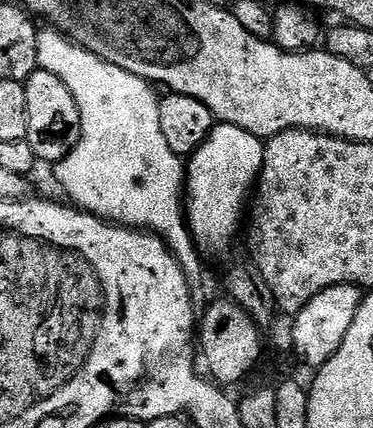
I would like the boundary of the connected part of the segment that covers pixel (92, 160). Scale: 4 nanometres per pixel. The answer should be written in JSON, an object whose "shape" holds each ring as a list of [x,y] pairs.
{"shape":[[[53,26],[42,27],[37,33],[37,67],[40,71],[55,74],[69,87],[81,115],[81,137],[75,150],[71,150],[67,158],[55,165],[58,186],[83,212],[90,212],[100,220],[108,220],[126,228],[139,228],[161,237],[169,245],[179,266],[183,266],[194,305],[204,305],[205,268],[201,265],[203,256],[193,238],[193,231],[189,228],[187,208],[183,203],[187,172],[183,167],[182,157],[175,155],[171,146],[167,146],[167,138],[163,138],[163,129],[159,127],[159,96],[158,93],[153,93],[154,85],[96,56]]]}

